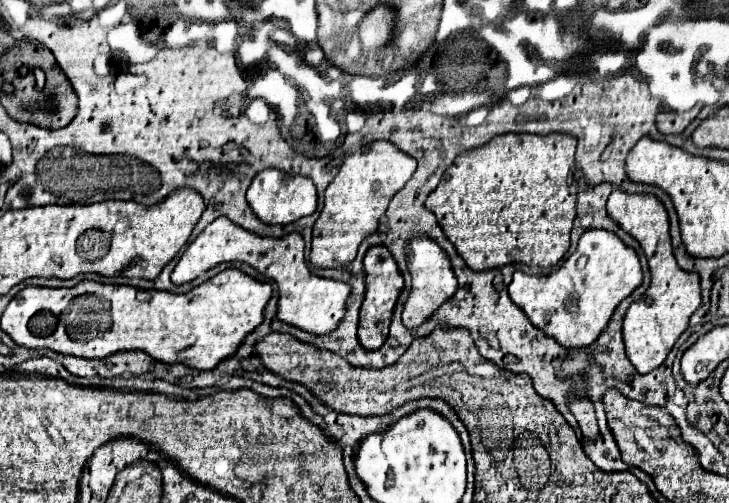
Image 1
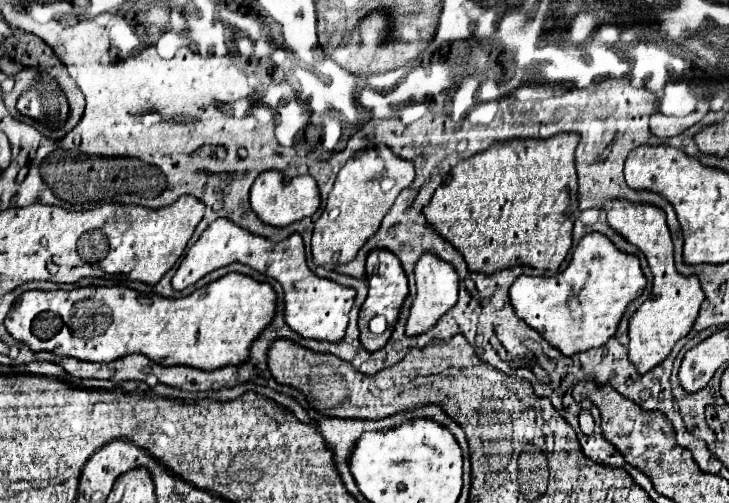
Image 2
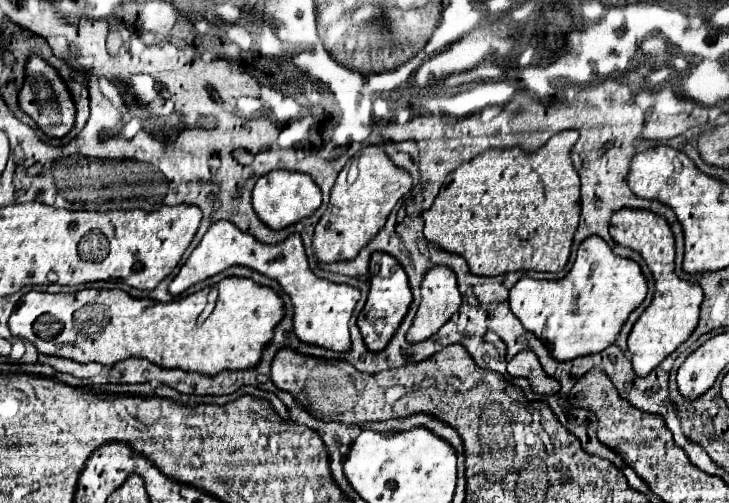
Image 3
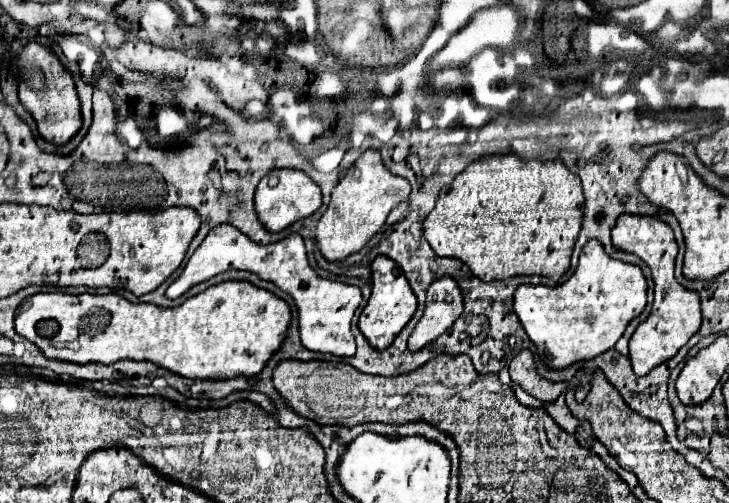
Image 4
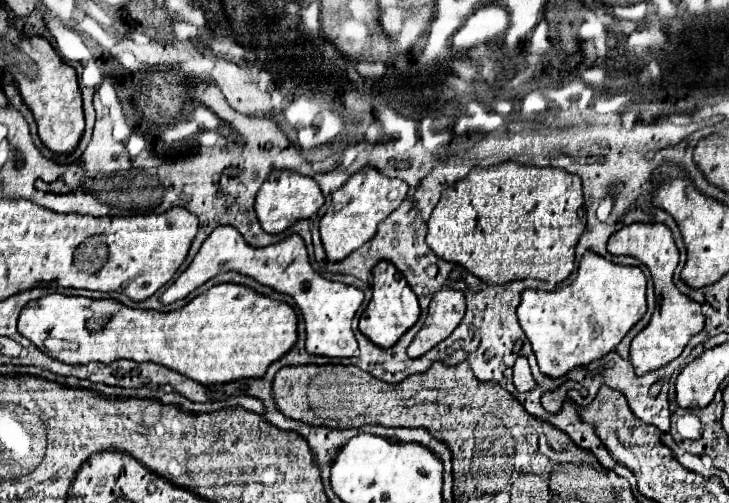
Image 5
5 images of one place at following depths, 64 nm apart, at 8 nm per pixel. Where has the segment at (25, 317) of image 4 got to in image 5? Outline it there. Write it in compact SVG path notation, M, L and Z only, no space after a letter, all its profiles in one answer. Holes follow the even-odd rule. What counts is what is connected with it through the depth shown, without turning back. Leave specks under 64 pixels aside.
M218 284L190 300L184 308L172 312L140 310L124 306L118 300L94 300L82 296L48 294L38 300L30 300L18 318L18 332L36 344L46 356L66 364L88 364L126 358L134 362L156 362L186 378L192 378L204 386L226 384L242 378L260 378L268 366L278 360L296 342L296 314L284 304L276 302L256 290L242 284Z

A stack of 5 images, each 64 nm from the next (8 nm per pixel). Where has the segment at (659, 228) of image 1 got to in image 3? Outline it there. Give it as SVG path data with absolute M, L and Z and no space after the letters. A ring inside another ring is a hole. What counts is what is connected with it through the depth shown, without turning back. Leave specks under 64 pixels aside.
M620 208L610 218L610 234L612 238L642 254L648 268L654 274L656 290L650 306L642 312L642 316L632 326L632 332L628 336L628 350L632 354L634 372L638 376L646 376L650 370L654 370L668 354L672 354L698 324L698 312L700 302L704 300L704 292L698 284L680 280L674 272L674 236L664 220L664 216L658 216L650 210L638 210L638 208Z

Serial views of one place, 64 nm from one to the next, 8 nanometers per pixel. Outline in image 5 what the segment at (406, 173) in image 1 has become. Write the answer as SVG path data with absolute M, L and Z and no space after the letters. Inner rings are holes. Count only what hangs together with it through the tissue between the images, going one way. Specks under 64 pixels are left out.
M364 166L354 172L344 186L332 194L332 204L328 212L320 218L320 238L326 250L328 262L340 262L362 244L366 244L374 234L378 224L396 210L408 194L408 184L398 178L388 178L374 166Z

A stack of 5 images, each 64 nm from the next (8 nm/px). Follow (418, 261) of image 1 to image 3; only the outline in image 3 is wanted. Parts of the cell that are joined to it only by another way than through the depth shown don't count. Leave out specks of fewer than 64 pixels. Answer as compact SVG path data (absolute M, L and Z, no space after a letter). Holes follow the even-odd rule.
M430 266L424 272L420 284L422 300L416 310L414 322L406 334L408 342L420 342L436 334L438 328L460 308L460 292L456 284L456 274L446 266Z

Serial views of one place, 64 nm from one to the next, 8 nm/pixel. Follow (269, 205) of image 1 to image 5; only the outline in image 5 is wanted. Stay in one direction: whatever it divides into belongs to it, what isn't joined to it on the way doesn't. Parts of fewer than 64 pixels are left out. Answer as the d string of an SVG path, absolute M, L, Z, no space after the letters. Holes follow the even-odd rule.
M278 170L278 172L270 172L268 178L264 180L262 188L256 194L254 208L256 208L262 228L268 234L280 234L286 228L290 228L294 222L316 214L322 204L324 204L322 190L310 176L304 176L298 172L288 172L288 170Z

